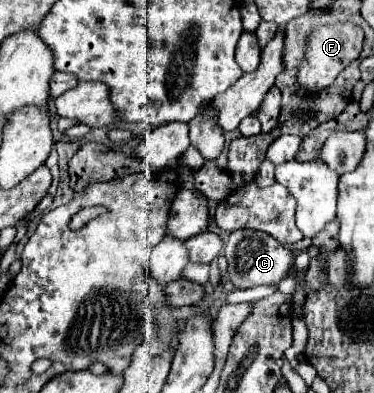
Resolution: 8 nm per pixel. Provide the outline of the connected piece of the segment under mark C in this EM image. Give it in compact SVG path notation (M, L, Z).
M255 230L231 232L229 242L223 248L223 254L229 262L229 268L227 268L229 280L239 290L247 290L247 288L263 286L263 284L277 284L281 278L287 276L291 262L293 262L289 248L285 248L281 242L275 242L275 238L271 238L267 234L259 234Z

